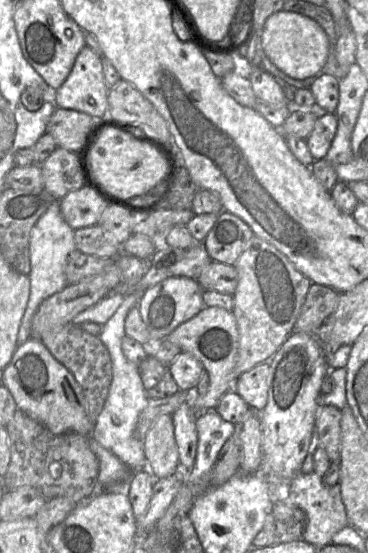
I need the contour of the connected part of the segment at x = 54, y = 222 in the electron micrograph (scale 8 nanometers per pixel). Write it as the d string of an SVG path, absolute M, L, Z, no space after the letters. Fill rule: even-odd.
M56 200L39 218L30 232L30 295L18 332L18 346L32 337L32 320L41 303L68 285L65 275L65 265L69 254L75 249L74 229L64 220L61 214L60 200Z

